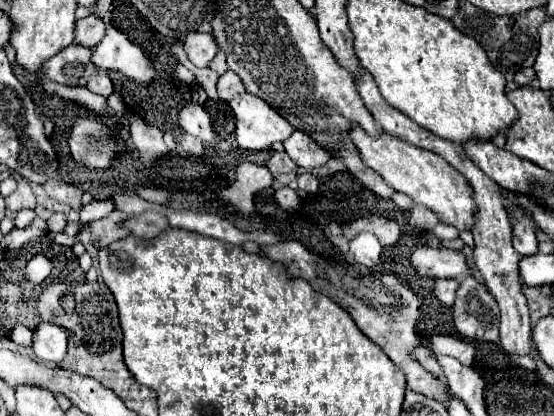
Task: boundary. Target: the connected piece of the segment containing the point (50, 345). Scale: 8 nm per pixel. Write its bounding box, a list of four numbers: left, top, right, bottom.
[32,323,66,363]

